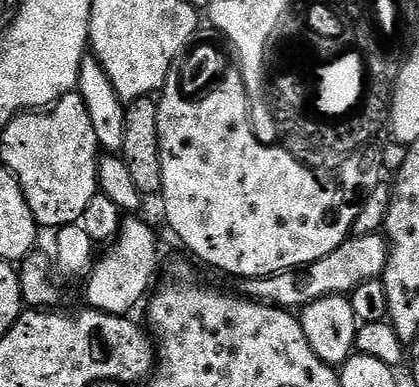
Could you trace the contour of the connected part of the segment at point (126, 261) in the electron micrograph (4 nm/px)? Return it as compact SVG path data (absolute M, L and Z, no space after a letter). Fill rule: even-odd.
M139 215L124 216L123 225L115 240L106 246L107 254L94 262L90 276L85 281L86 304L90 308L122 317L130 314L130 309L143 296L143 300L148 296L152 288L151 276L154 275L155 264L159 261L159 241L155 238L154 231L141 218Z

